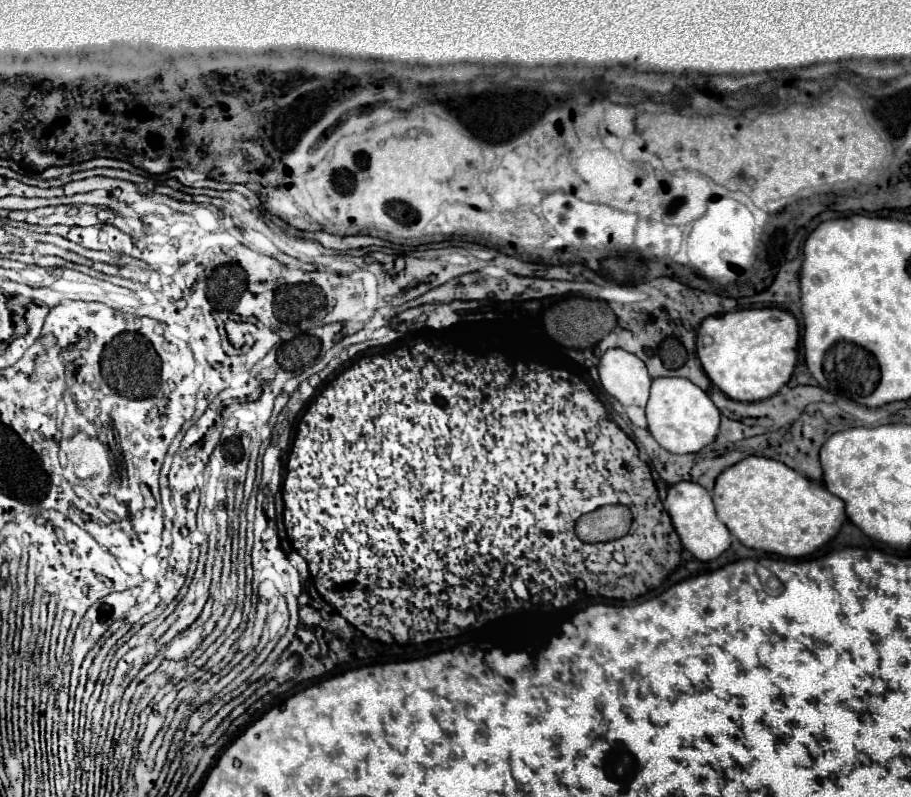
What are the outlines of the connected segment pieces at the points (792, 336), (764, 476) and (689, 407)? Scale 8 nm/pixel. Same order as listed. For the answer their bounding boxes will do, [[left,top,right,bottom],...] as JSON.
[[697,307,799,403],[713,457,845,559],[647,377,719,455]]

